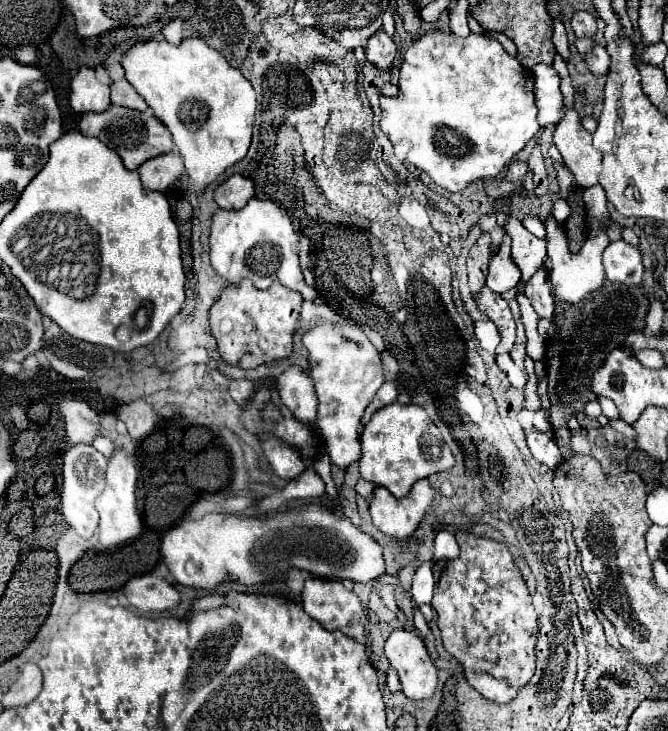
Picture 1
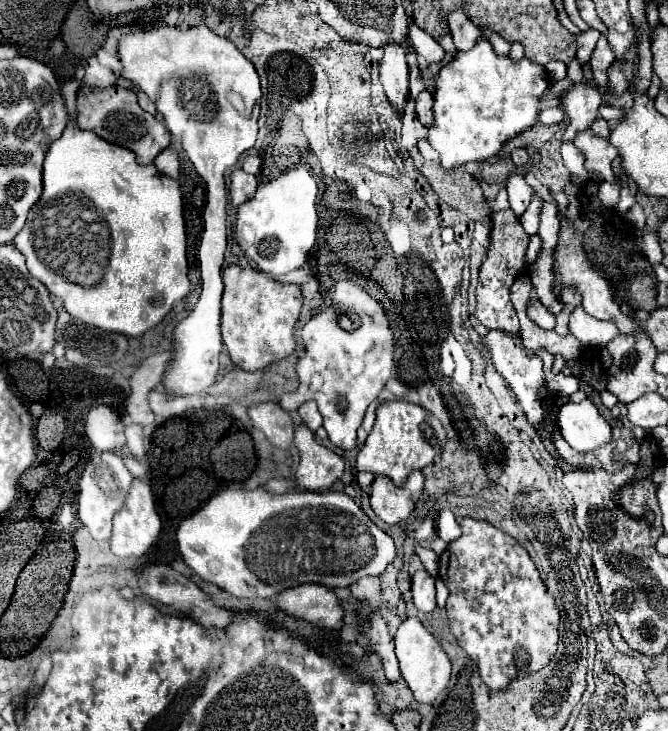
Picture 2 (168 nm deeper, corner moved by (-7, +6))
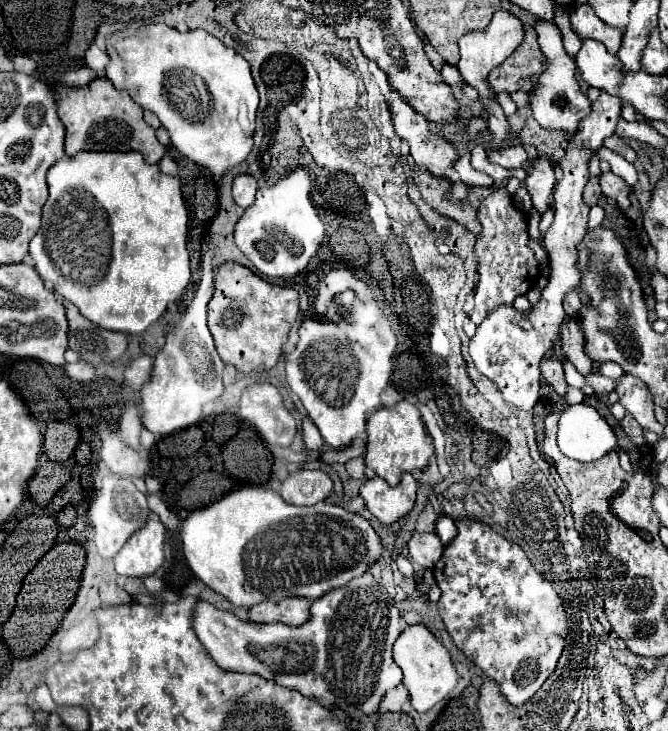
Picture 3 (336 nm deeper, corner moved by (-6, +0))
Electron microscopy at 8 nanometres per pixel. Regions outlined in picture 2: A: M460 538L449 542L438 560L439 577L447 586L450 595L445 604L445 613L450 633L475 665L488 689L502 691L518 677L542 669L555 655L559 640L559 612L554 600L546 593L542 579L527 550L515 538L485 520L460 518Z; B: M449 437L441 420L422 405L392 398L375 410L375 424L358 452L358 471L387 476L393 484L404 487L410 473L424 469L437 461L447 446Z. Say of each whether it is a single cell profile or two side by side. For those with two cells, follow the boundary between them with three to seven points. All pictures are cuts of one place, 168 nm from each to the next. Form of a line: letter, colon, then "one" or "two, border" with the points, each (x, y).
A: one
B: one

